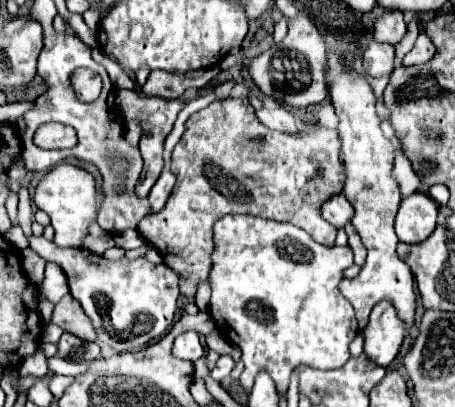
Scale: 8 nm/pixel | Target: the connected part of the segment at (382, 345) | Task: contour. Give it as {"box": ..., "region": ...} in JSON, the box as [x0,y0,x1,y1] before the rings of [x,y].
{"box":[364,301,406,367],"region":[[[380,301],[372,313],[370,313],[370,323],[364,327],[364,353],[376,361],[380,367],[388,367],[392,359],[398,355],[398,349],[406,337],[406,323],[398,317],[394,305],[390,301]]]}

